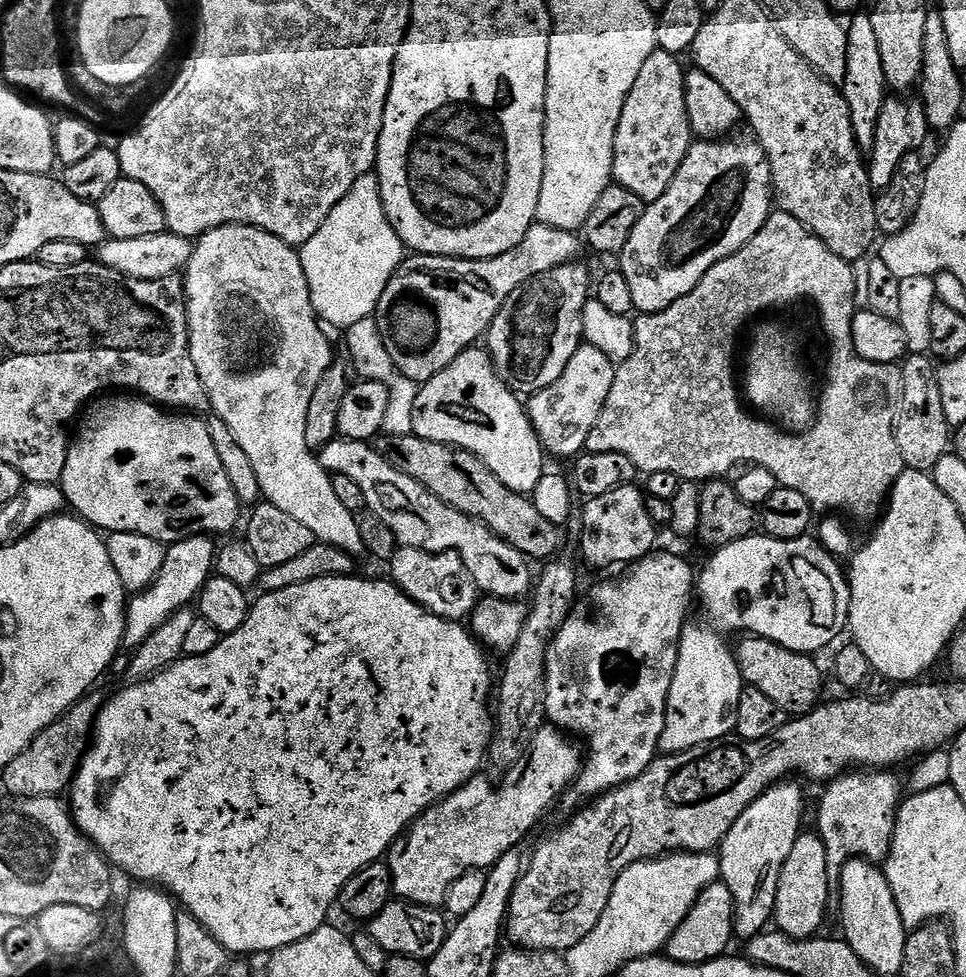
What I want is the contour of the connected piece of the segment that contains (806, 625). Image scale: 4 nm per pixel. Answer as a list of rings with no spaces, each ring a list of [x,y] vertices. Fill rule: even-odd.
[[[757,534],[755,536],[747,536],[738,542],[728,544],[725,548],[717,548],[711,553],[712,556],[708,560],[708,565],[704,568],[704,573],[698,576],[698,596],[704,599],[704,608],[708,611],[708,616],[721,628],[724,632],[740,632],[739,634],[751,634],[753,636],[761,636],[767,640],[772,640],[775,644],[786,646],[795,652],[805,654],[817,654],[836,635],[840,632],[840,624],[842,625],[848,619],[848,607],[852,601],[852,590],[848,582],[845,569],[840,569],[841,561],[833,556],[823,544],[812,538],[801,538],[799,540],[776,540],[773,536],[767,534]]]

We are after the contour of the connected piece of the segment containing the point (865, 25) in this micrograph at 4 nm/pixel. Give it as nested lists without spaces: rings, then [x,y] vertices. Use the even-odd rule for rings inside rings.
[[[860,10],[852,18],[846,24],[846,78],[842,91],[846,106],[850,106],[850,126],[854,126],[855,142],[861,151],[870,152],[875,144],[875,135],[878,134],[878,118],[882,115],[882,106],[890,99],[890,89],[886,82],[886,70],[882,70],[882,53],[878,47],[878,37],[874,34],[871,15]]]

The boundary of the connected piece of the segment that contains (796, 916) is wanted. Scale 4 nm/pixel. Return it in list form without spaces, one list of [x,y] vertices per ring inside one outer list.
[[[801,831],[794,842],[794,847],[790,850],[790,855],[786,858],[786,866],[782,866],[782,874],[778,878],[775,927],[786,935],[793,936],[795,940],[815,937],[819,933],[816,931],[824,924],[824,915],[828,912],[828,887],[830,881],[826,846],[815,831]]]

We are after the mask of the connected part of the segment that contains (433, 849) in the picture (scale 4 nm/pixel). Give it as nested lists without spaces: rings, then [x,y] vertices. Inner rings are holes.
[[[545,726],[540,728],[538,734],[534,734],[532,745],[530,745],[528,751],[525,752],[524,759],[521,760],[520,763],[515,764],[513,768],[509,768],[503,773],[504,781],[502,781],[497,788],[484,777],[484,774],[477,774],[473,776],[472,779],[465,782],[458,790],[454,790],[449,796],[445,796],[443,800],[437,800],[436,803],[431,804],[428,809],[426,809],[426,811],[413,822],[413,824],[409,824],[407,832],[397,838],[392,844],[392,847],[388,850],[386,863],[390,872],[390,878],[392,879],[393,893],[395,893],[395,895],[401,900],[410,901],[411,904],[421,904],[422,906],[430,906],[431,908],[440,908],[441,905],[443,905],[446,894],[450,890],[450,886],[454,886],[454,882],[458,882],[458,878],[462,878],[462,874],[487,870],[491,868],[500,857],[505,856],[507,852],[511,852],[517,846],[520,846],[516,844],[522,843],[523,840],[535,830],[536,823],[538,823],[539,820],[551,810],[552,803],[554,803],[555,800],[567,790],[567,788],[569,791],[570,785],[580,774],[580,769],[582,767],[582,752],[581,749],[579,752],[571,742],[573,743],[573,741],[569,739],[561,729],[555,726]]]

